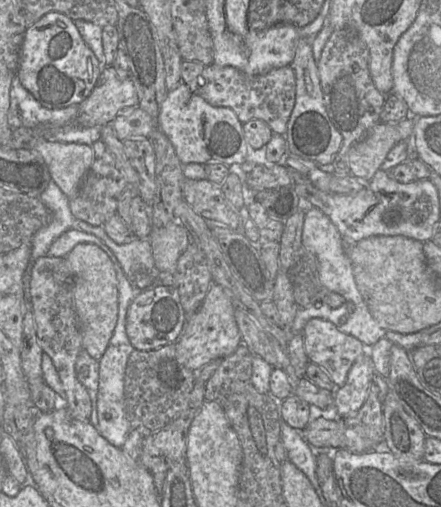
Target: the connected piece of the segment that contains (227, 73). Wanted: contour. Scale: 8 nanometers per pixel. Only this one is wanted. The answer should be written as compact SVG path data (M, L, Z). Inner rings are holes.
M214 63L205 66L204 79L197 95L215 107L228 107L241 123L253 119L263 120L275 134L285 135L287 125L295 105L295 74L290 65L274 68L264 74L248 75L232 66L219 66Z

